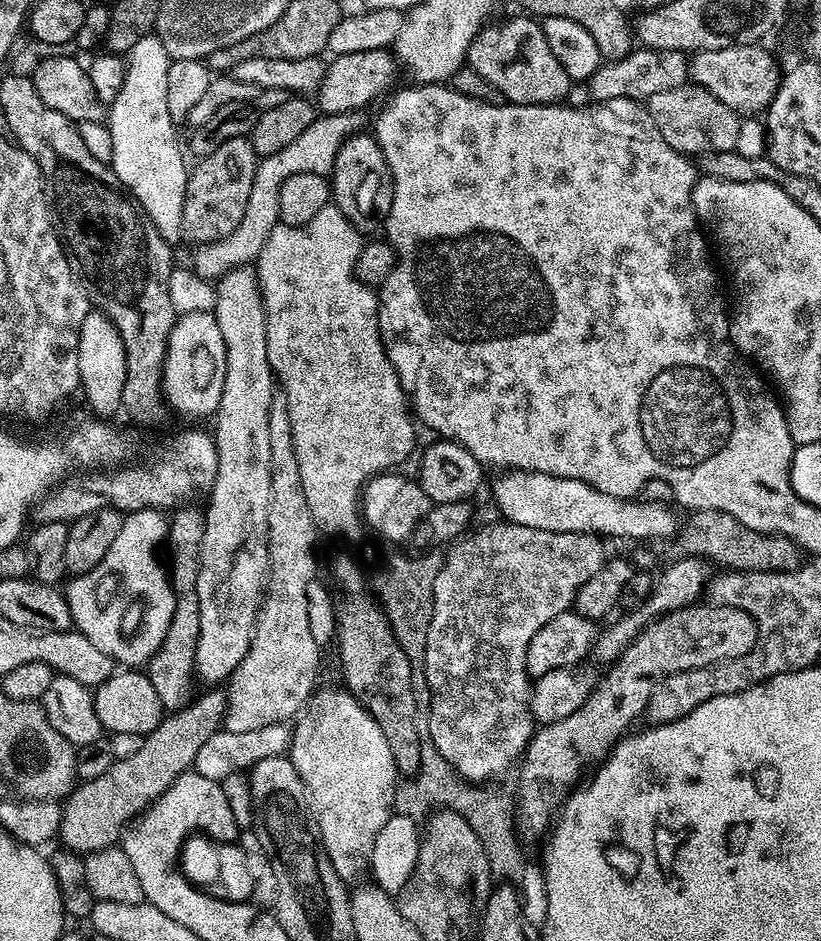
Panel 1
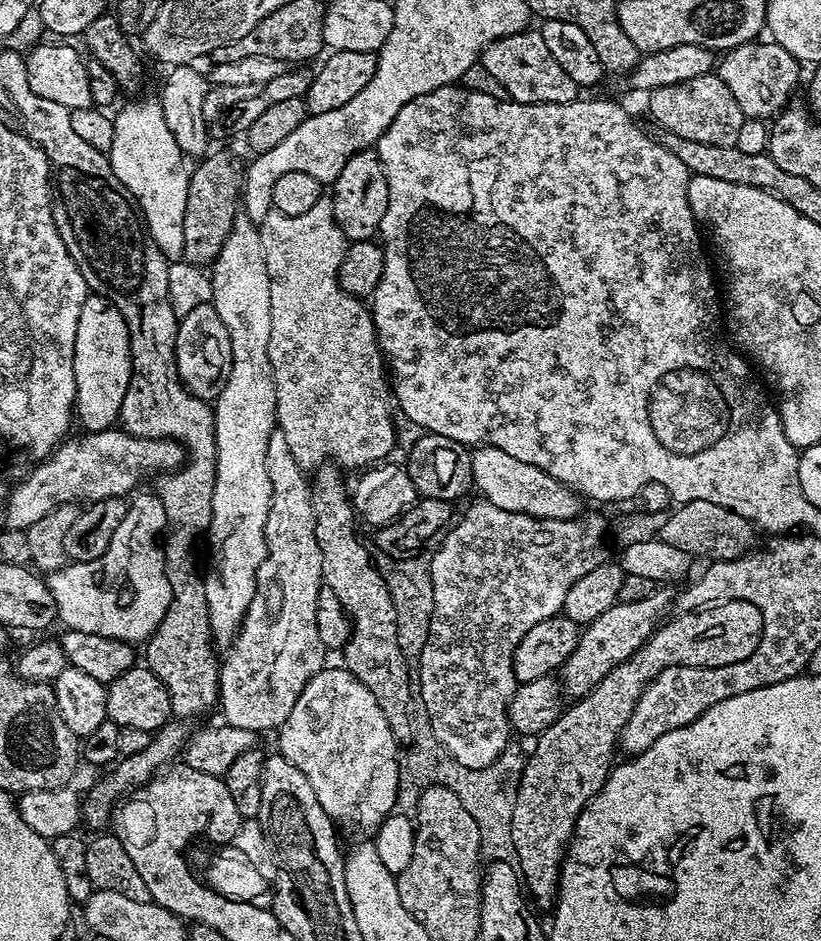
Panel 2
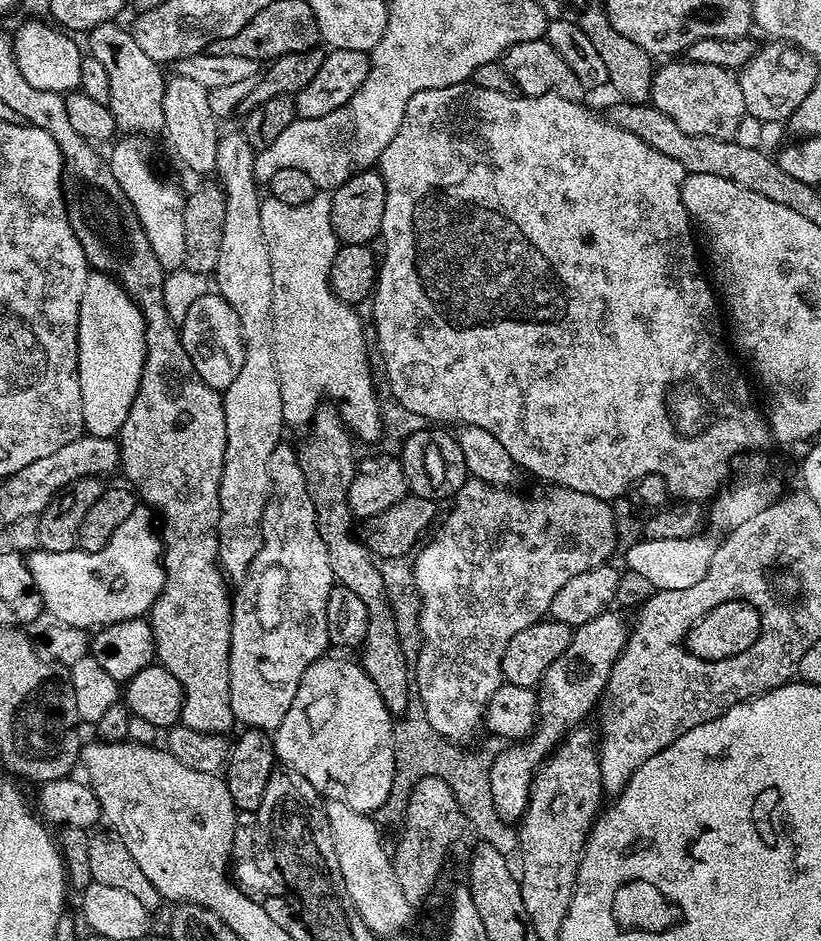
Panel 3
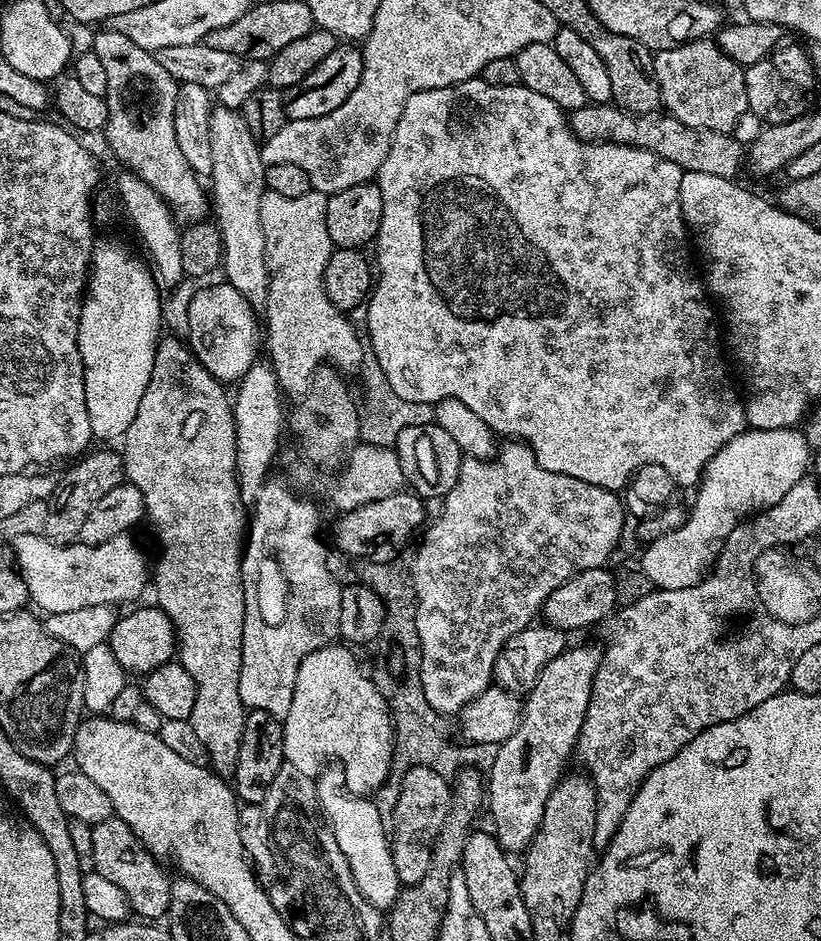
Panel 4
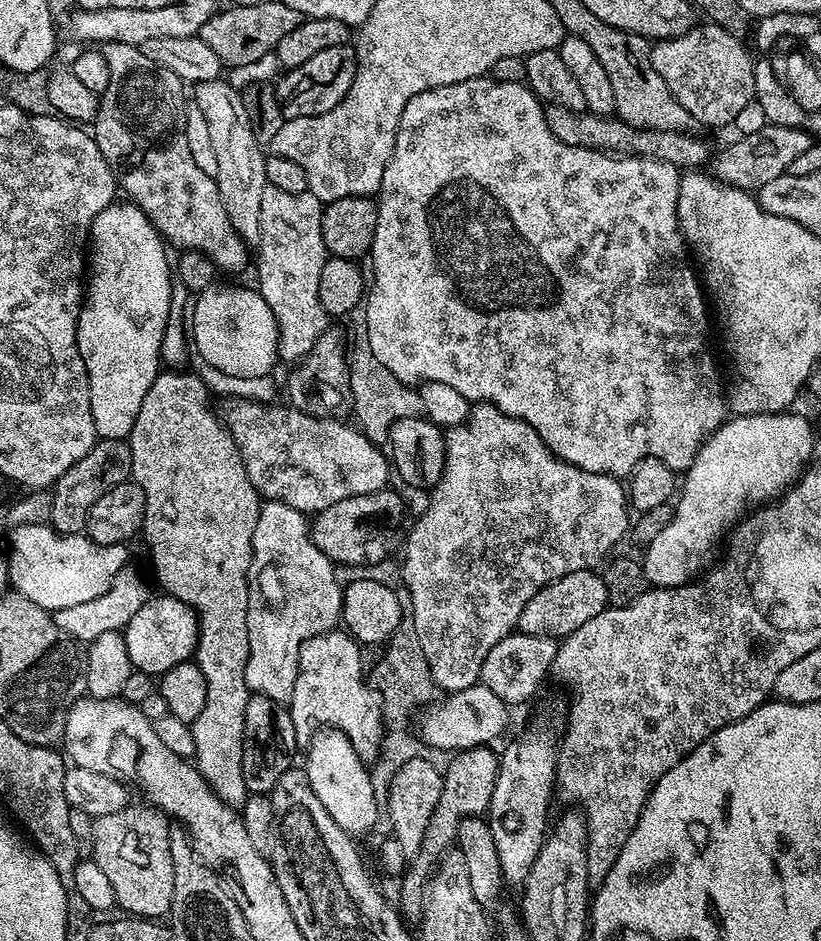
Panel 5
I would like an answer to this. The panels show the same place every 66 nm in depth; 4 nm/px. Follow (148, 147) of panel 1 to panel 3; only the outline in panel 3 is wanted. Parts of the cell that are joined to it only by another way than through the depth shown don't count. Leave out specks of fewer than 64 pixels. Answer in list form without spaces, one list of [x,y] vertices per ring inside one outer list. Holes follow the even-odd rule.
[[[128,134],[120,139],[111,145],[113,148],[110,163],[114,178],[118,178],[118,186],[122,186],[122,194],[130,198],[130,206],[134,206],[134,214],[138,214],[138,222],[142,222],[142,230],[146,230],[146,239],[154,250],[154,258],[158,258],[165,273],[183,269],[186,262],[185,193],[183,191],[180,193],[174,185],[167,184],[152,169],[152,164],[148,161],[147,144],[149,143],[142,136]]]

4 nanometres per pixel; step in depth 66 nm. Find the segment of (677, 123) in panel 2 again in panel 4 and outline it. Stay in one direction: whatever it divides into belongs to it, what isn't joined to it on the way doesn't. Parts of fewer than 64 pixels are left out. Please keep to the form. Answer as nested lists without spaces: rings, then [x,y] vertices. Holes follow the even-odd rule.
[[[701,38],[679,44],[670,50],[655,53],[652,61],[654,62],[656,81],[660,87],[660,102],[663,111],[674,118],[678,118],[678,122],[695,128],[731,133],[732,128],[738,122],[738,118],[742,118],[742,114],[748,111],[744,69],[734,58],[730,58],[721,50],[715,39]]]

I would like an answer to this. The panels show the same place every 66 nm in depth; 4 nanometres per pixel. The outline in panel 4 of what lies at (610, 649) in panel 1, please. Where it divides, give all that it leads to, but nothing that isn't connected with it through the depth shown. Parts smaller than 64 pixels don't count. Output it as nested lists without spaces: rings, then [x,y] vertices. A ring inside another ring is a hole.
[[[584,644],[581,648],[565,647],[558,658],[548,660],[542,674],[538,674],[538,682],[534,682],[534,686],[523,697],[518,730],[514,730],[514,734],[510,734],[510,738],[497,747],[496,756],[486,772],[486,812],[488,808],[492,815],[490,828],[496,841],[509,854],[520,854],[527,849],[528,843],[540,829],[542,814],[546,814],[546,798],[550,798],[554,786],[565,775],[564,763],[573,759],[576,739],[590,706],[594,674],[598,674],[601,655],[597,645],[595,648],[592,644]]]

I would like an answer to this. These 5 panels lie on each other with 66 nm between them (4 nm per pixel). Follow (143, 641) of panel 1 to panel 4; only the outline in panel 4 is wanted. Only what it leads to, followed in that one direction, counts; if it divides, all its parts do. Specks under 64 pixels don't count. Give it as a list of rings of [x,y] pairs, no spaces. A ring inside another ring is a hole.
[[[22,534],[14,542],[14,555],[16,566],[20,569],[20,576],[26,582],[31,603],[41,608],[41,613],[69,612],[82,610],[86,606],[102,606],[111,604],[121,606],[127,600],[132,600],[144,584],[150,580],[150,564],[144,561],[144,552],[132,541],[131,535],[125,534],[114,538],[110,542],[102,542],[98,546],[89,544],[55,544],[50,542],[43,534]]]

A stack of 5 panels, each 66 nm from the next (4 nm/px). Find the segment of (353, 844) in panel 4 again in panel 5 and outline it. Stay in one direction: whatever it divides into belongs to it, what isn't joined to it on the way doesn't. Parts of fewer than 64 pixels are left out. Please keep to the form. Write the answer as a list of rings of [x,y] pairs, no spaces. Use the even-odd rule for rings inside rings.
[[[321,727],[306,745],[308,757],[302,761],[304,772],[308,775],[310,790],[326,806],[330,818],[338,822],[343,832],[353,838],[360,838],[376,824],[376,815],[381,815],[381,805],[374,798],[374,786],[365,761],[354,750],[350,738],[336,728]]]

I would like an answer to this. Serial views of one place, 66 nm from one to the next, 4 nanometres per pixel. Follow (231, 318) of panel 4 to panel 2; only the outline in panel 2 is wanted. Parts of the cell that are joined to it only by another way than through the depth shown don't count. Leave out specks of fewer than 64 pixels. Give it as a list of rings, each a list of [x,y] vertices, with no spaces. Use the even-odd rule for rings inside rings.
[[[211,303],[190,310],[179,321],[176,329],[176,375],[180,383],[198,398],[212,402],[224,385],[224,377],[230,374],[232,350],[226,326],[212,309]]]

